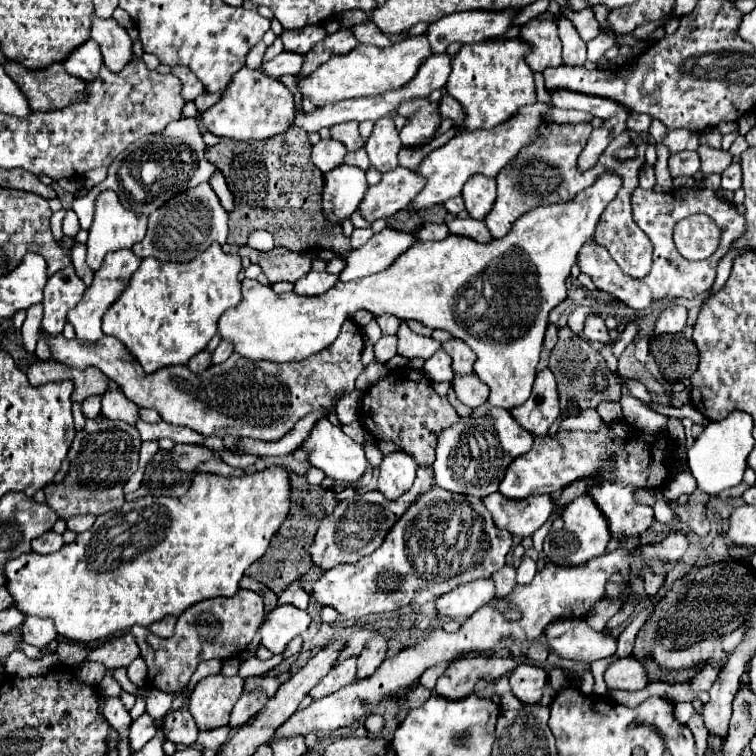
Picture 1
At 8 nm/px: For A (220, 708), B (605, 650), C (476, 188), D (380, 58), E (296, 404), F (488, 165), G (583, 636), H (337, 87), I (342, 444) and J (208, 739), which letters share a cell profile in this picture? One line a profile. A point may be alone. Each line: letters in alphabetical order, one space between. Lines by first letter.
A
B G
C
D H
E
F
I
J

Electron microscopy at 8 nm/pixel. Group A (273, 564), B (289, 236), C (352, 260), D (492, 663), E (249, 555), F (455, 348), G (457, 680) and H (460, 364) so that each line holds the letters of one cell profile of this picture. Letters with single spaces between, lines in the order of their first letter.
A
B
C
D G
E
F H

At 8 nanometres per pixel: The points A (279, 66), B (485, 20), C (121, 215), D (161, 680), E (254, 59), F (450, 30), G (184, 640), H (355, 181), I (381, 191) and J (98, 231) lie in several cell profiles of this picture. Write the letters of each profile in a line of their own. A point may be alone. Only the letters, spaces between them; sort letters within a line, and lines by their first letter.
A
B F
C J
D G
E
H
I

